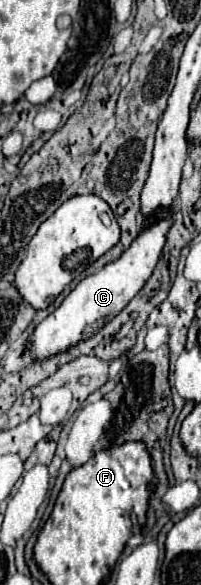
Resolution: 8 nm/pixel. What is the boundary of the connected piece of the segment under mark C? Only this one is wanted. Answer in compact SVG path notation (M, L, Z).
M160 211L158 219L162 219L150 229L140 231L140 235L134 239L128 251L122 253L120 259L108 263L98 273L80 281L76 289L62 301L62 305L34 329L28 341L28 357L32 361L46 361L58 353L66 353L66 349L78 345L80 341L86 341L86 337L94 337L94 333L98 333L102 325L112 321L130 303L130 299L142 289L158 263L158 257L166 243L166 233L172 225L170 215L170 211Z

